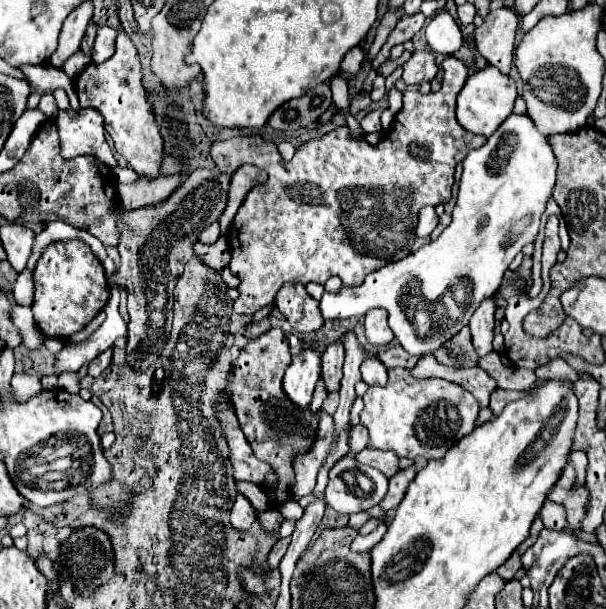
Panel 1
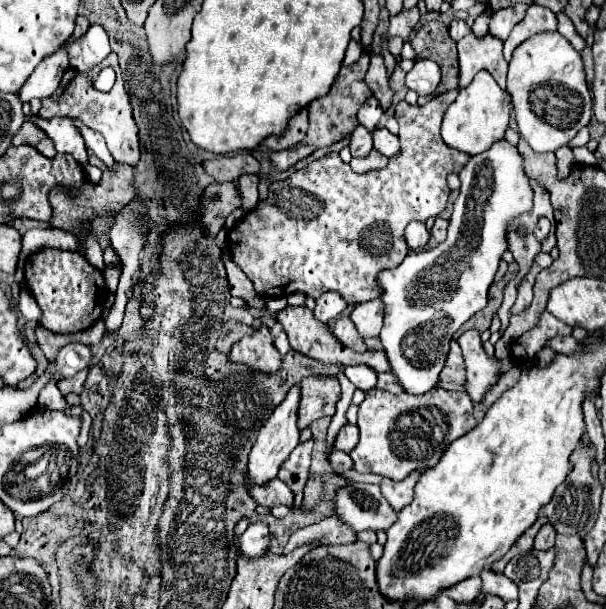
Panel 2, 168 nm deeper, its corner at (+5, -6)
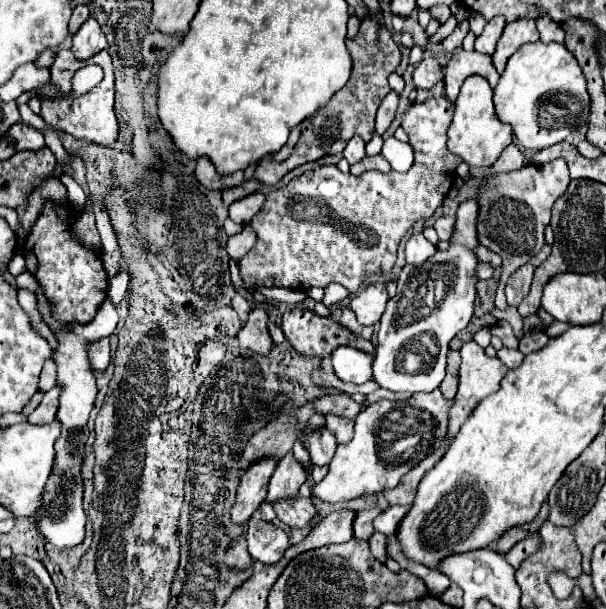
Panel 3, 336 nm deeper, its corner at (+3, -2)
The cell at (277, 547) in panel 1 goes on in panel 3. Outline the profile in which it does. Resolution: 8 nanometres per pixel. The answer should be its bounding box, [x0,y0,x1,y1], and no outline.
[354,508,380,540]

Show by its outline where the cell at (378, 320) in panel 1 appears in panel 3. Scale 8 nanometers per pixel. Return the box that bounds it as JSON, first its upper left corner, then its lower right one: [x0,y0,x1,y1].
[350,284,388,326]

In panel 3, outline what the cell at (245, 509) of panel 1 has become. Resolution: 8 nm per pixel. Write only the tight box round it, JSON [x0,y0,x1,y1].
[246,518,288,564]

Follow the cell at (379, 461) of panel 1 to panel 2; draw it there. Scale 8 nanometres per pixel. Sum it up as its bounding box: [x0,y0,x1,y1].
[328,450,352,472]

